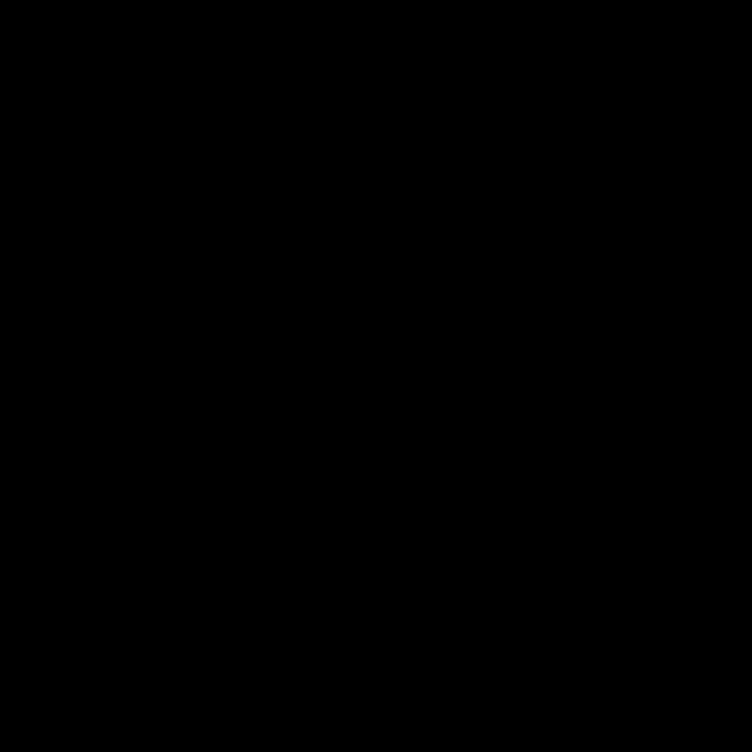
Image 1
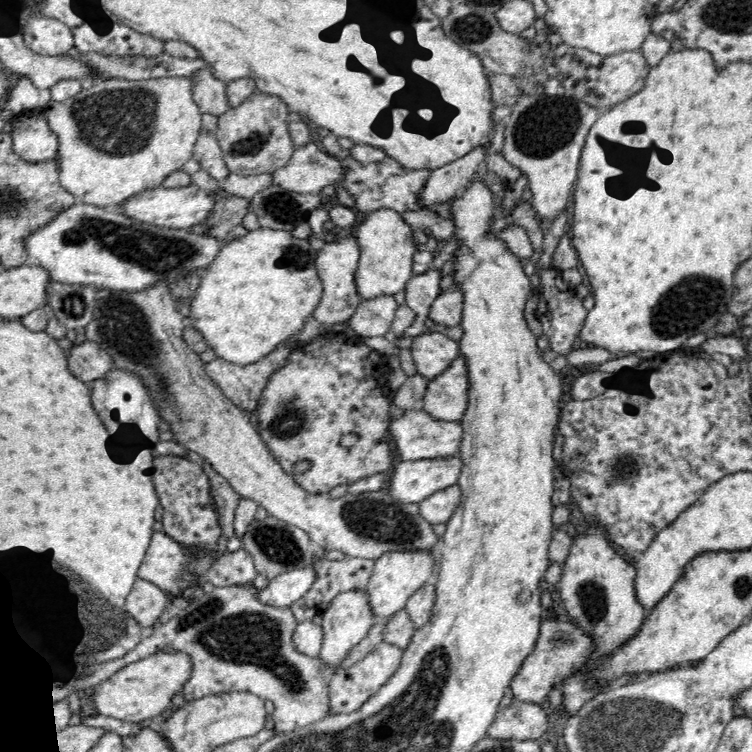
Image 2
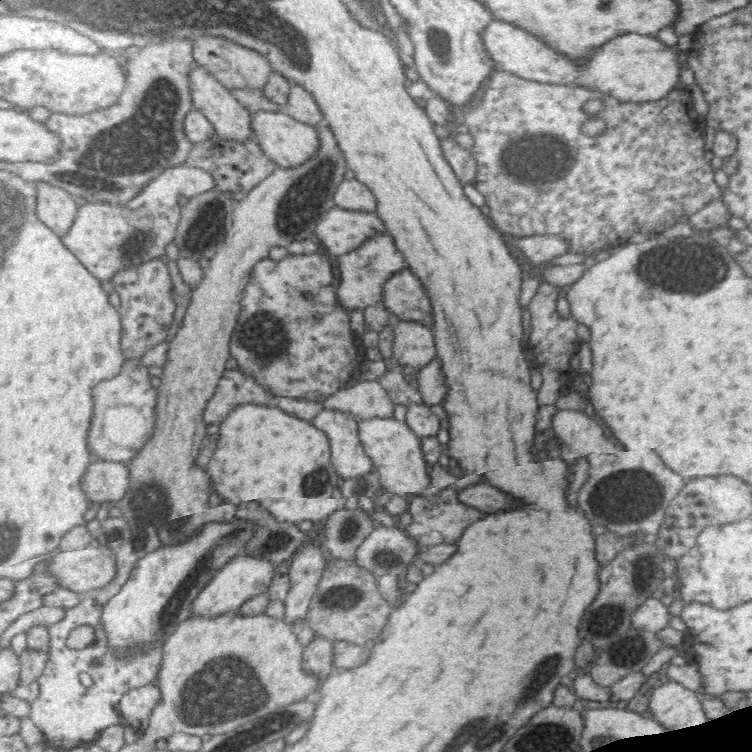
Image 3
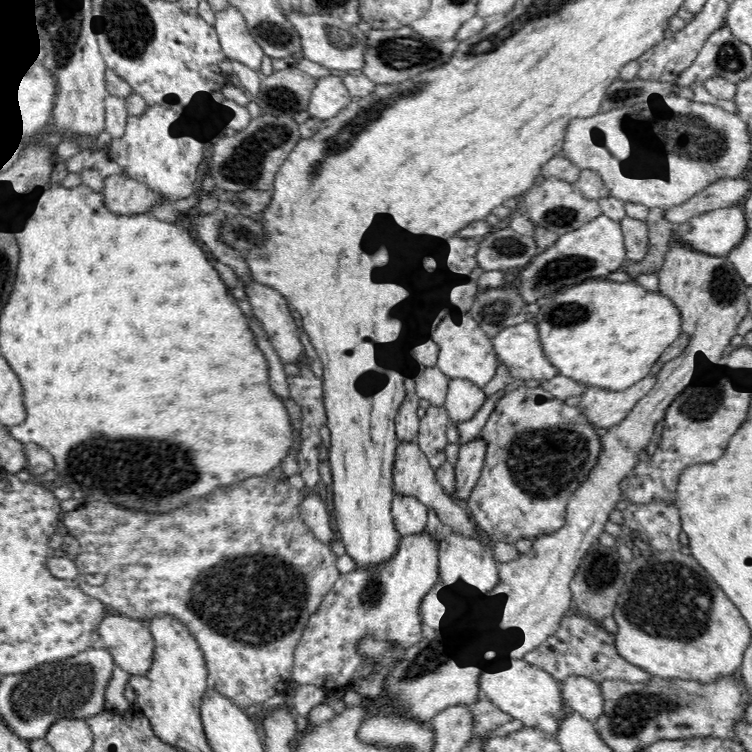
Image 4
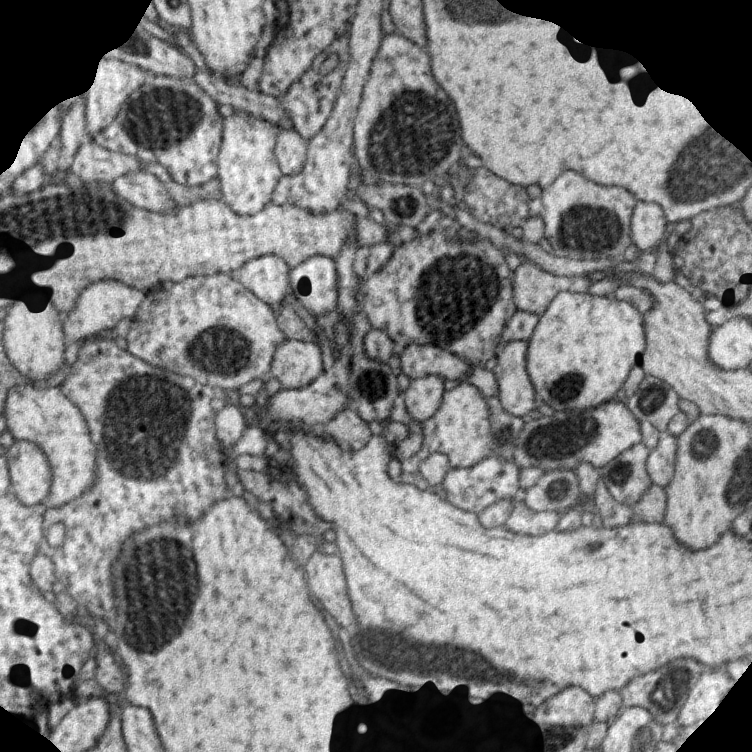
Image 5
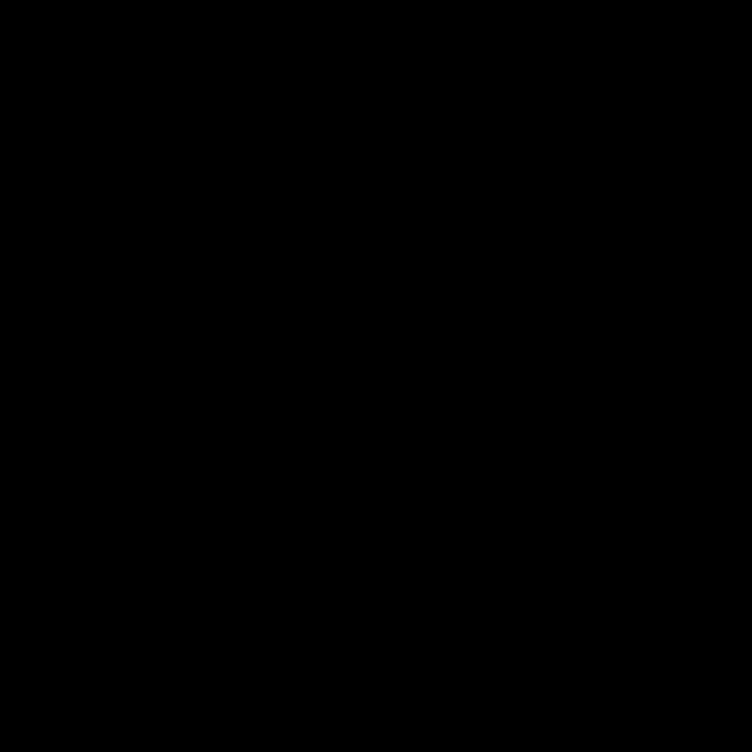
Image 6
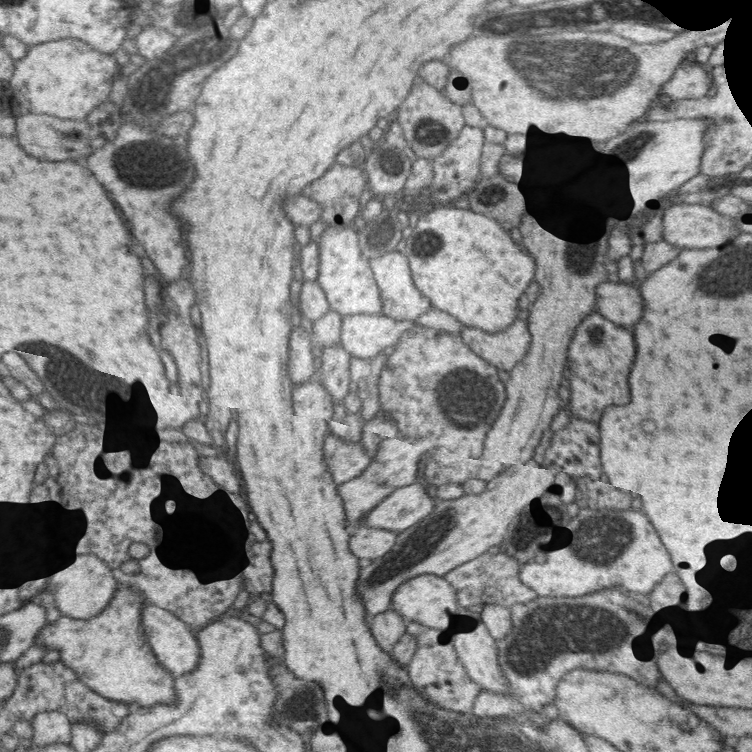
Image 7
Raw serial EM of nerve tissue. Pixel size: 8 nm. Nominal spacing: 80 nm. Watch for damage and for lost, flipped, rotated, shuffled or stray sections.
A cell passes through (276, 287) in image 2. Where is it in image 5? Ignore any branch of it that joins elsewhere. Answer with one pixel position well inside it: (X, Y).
(580, 351)

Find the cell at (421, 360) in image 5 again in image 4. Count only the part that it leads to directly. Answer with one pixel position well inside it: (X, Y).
(466, 473)

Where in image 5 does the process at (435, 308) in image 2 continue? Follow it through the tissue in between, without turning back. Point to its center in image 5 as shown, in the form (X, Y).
(353, 431)

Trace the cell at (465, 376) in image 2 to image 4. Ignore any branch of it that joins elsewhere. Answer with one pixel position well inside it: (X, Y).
(409, 515)

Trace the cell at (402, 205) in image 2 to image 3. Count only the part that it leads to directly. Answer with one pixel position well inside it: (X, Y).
(435, 520)

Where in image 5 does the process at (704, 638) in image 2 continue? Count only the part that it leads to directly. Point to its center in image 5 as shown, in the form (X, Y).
(46, 416)

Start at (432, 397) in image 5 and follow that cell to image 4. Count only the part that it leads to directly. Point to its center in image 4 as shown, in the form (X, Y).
(463, 401)

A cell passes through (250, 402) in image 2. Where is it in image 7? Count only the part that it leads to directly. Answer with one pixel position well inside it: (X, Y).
(497, 351)

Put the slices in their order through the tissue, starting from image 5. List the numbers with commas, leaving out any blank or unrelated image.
5, 4, 7, 3, 2

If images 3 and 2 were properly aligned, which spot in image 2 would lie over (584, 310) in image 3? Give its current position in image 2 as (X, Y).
(588, 324)

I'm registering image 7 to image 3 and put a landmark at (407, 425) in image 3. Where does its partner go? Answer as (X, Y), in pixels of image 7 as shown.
(319, 295)

